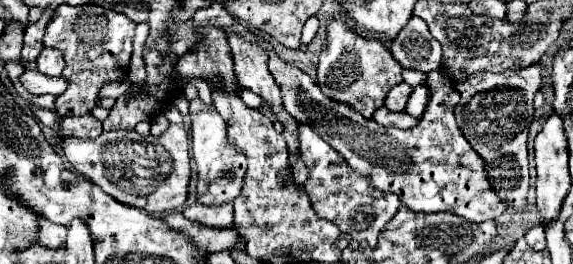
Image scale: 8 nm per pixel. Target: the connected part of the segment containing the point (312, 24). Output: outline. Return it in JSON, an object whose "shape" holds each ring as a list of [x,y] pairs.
{"shape":[[[309,17],[309,19],[305,21],[301,41],[303,41],[305,45],[309,45],[309,43],[311,43],[311,39],[315,37],[317,29],[319,29],[319,21],[317,21],[317,17]]]}

